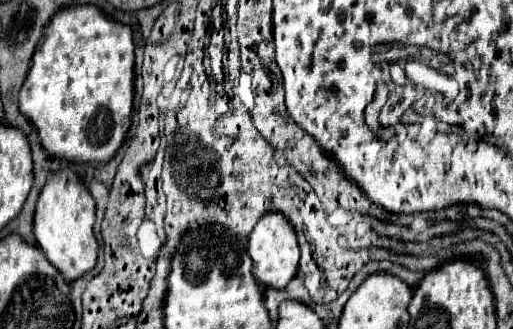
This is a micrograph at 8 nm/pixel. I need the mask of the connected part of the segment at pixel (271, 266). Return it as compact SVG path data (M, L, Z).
M264 214L260 222L254 226L248 242L248 254L252 258L252 274L256 282L266 284L270 288L284 288L296 274L300 250L296 240L296 230L292 230L292 224L282 214Z

